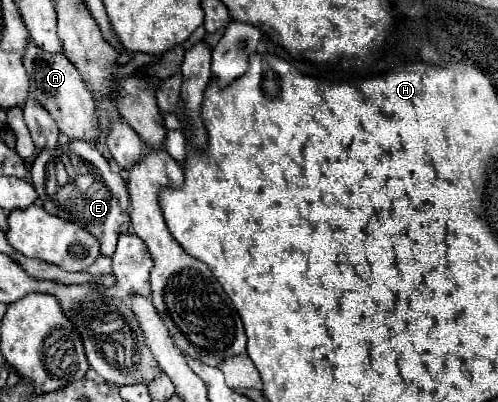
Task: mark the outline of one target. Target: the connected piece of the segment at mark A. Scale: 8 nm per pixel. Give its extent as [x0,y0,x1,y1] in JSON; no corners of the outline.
[23,44,101,142]

